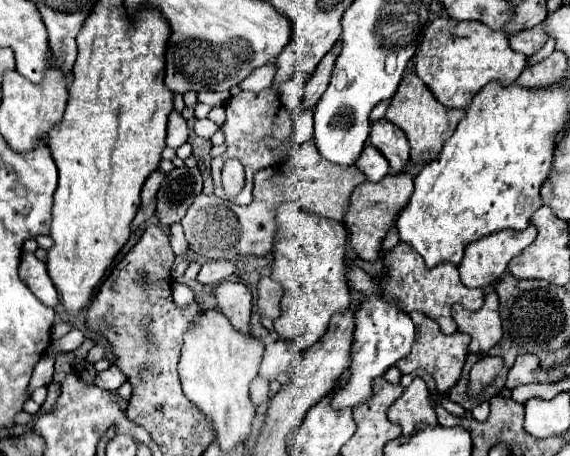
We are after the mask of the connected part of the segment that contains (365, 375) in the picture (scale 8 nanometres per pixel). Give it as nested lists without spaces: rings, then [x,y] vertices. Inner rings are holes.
[[[352,267],[346,271],[346,281],[350,287],[362,291],[366,295],[366,299],[356,313],[356,333],[354,333],[354,347],[352,347],[352,355],[350,355],[352,375],[350,375],[350,381],[344,383],[344,387],[334,391],[334,397],[332,397],[334,409],[344,409],[344,407],[354,407],[354,405],[366,403],[372,393],[370,385],[372,385],[374,377],[384,375],[384,371],[388,367],[396,365],[398,359],[406,357],[414,343],[414,323],[410,321],[408,313],[400,311],[398,305],[394,305],[394,303],[386,303],[384,297],[380,293],[376,293],[378,285],[372,277],[368,277],[368,273],[364,273],[358,267]]]

